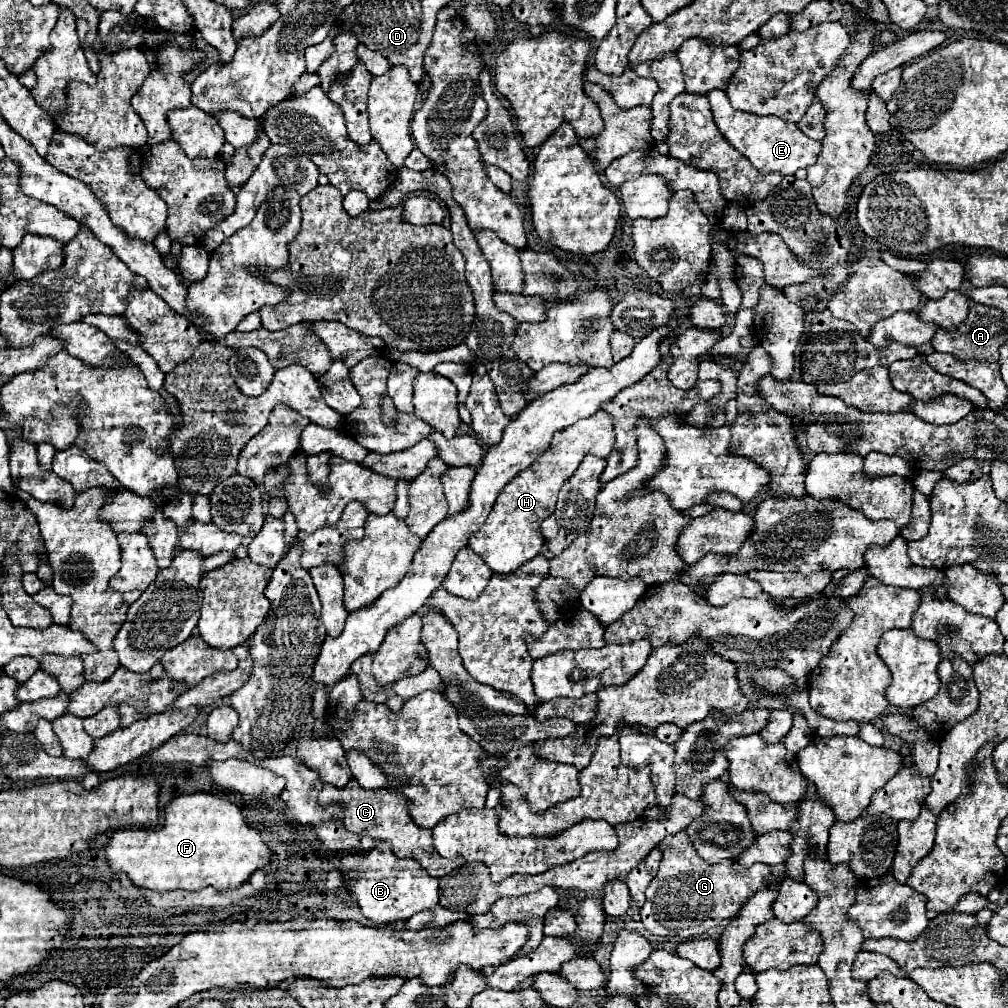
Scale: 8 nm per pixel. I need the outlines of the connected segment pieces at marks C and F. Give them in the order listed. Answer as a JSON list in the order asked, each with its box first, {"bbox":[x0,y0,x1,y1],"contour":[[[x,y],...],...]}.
[{"bbox":[318,779,464,877],"contour":[[[352,779],[342,789],[336,789],[332,785],[324,785],[322,791],[318,793],[318,803],[322,807],[340,805],[342,811],[344,811],[344,819],[342,819],[344,827],[350,833],[360,833],[360,835],[368,835],[372,839],[386,839],[386,841],[390,841],[392,851],[394,851],[396,857],[412,857],[412,859],[416,859],[418,863],[422,863],[422,867],[432,877],[444,877],[452,869],[464,865],[464,857],[456,857],[452,861],[448,861],[444,857],[438,857],[438,853],[432,847],[432,829],[424,829],[424,827],[414,823],[414,819],[410,817],[408,799],[400,791],[390,791],[390,789],[368,791],[368,789],[360,787],[356,783],[356,779]]]},{"bbox":[102,793,270,891],"contour":[[[192,793],[168,801],[164,823],[158,829],[115,831],[102,847],[102,855],[112,871],[124,873],[140,889],[198,891],[212,885],[222,891],[246,883],[256,869],[268,863],[270,849],[260,833],[246,825],[238,805],[210,793]]]}]

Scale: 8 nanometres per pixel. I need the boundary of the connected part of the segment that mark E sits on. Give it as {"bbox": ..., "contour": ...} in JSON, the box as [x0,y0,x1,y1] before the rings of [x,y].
{"bbox":[708,89,822,175],"contour":[[[714,89],[708,93],[708,101],[712,107],[714,123],[718,125],[724,139],[736,147],[760,173],[780,173],[780,175],[794,175],[798,169],[812,165],[822,151],[822,143],[806,137],[796,123],[772,117],[772,115],[754,115],[738,111],[730,105],[724,91]]]}

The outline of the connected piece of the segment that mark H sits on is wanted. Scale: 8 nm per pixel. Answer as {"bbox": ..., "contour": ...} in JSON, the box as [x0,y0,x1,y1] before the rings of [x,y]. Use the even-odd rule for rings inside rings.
{"bbox":[468,411,614,573],"contour":[[[596,411],[592,417],[580,419],[576,421],[576,425],[554,433],[548,451],[544,451],[544,455],[540,455],[540,459],[536,459],[532,467],[520,471],[520,475],[516,475],[516,479],[512,479],[512,483],[504,487],[488,519],[484,521],[480,531],[476,531],[470,537],[468,543],[494,573],[512,573],[542,551],[544,547],[544,537],[540,533],[542,519],[554,513],[556,497],[564,479],[568,479],[568,475],[576,471],[584,455],[592,453],[608,457],[614,445],[612,423],[614,423],[612,415],[608,415],[606,411]]]}

